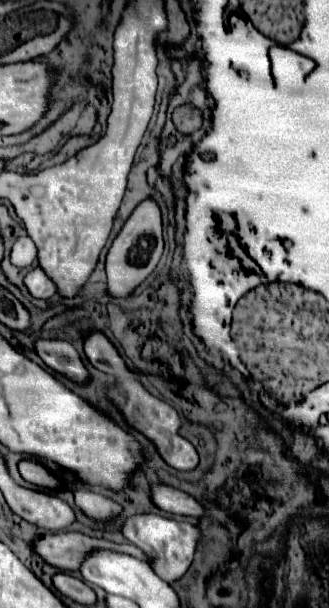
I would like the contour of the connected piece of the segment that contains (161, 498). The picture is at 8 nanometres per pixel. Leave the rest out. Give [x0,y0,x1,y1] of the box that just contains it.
[152,486,208,518]

